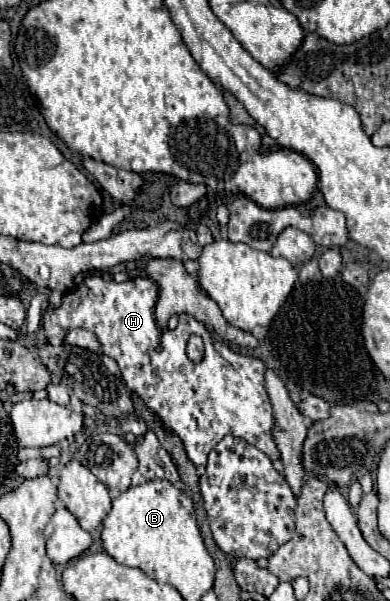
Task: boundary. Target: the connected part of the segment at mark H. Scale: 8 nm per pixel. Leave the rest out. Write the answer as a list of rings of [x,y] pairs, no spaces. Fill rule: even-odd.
[[[89,276],[75,290],[69,290],[57,308],[45,310],[43,330],[53,346],[65,344],[67,332],[73,328],[93,332],[101,344],[101,352],[119,364],[119,370],[129,390],[133,390],[145,402],[147,410],[161,422],[161,426],[167,432],[181,438],[183,448],[195,466],[205,466],[207,454],[227,434],[247,440],[249,444],[265,452],[271,460],[277,460],[279,450],[271,436],[273,410],[265,390],[263,362],[234,352],[229,345],[216,341],[201,322],[197,322],[187,314],[179,315],[179,324],[175,330],[161,330],[155,322],[155,302],[157,302],[157,284],[151,278],[133,278],[129,282],[119,284],[113,280],[103,280],[101,276]],[[191,334],[203,338],[204,357],[199,364],[193,364],[185,354],[185,346]]]

